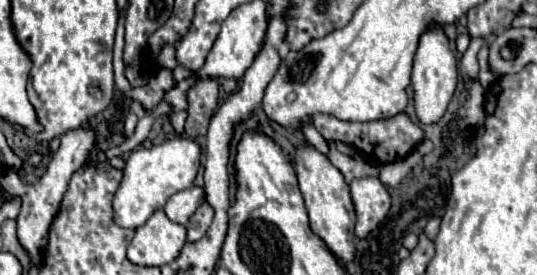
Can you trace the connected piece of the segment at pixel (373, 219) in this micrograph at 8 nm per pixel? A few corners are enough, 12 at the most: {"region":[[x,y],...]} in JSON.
{"region":[[379,177],[351,183],[355,235],[367,237],[389,213]]}

